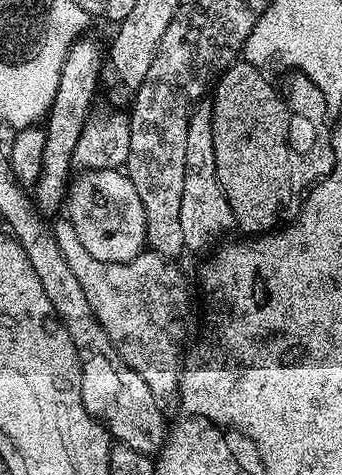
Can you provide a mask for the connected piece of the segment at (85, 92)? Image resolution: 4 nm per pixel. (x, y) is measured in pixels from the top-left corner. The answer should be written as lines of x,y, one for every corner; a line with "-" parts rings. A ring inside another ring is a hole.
78,38
69,47
67,58
63,62
63,70
59,76
59,90
55,90
55,98
51,102
44,121
45,145
39,176
31,185
31,197
38,211
42,214
62,211
67,200
67,189
71,183
69,171
74,171
73,155
79,142
79,134
83,134
85,121
90,117
89,107
93,104
93,94
97,90
97,82
103,68
103,48
93,40

